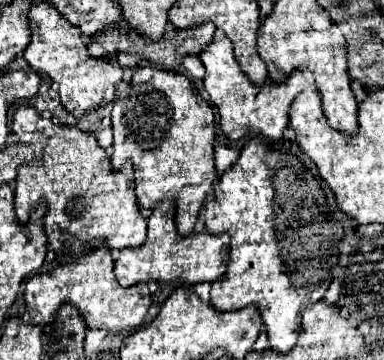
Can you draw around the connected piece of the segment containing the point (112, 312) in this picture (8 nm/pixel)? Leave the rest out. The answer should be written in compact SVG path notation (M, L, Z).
M100 246L86 258L80 258L80 262L58 266L50 274L32 276L26 282L26 290L24 290L24 300L26 300L26 308L30 312L32 324L40 328L48 328L54 322L54 316L58 314L60 306L70 304L80 310L80 316L84 318L86 326L92 330L104 328L108 332L124 332L140 326L152 304L148 286L136 284L130 288L122 288L114 278L112 266L114 262L112 262L110 250Z

